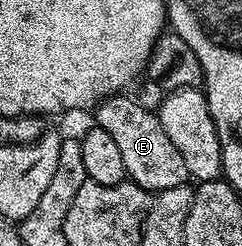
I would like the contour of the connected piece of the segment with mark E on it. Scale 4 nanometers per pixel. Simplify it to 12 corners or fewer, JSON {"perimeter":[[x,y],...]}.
{"perimeter":[[126,93],[94,107],[127,178],[149,192],[186,186],[181,152],[154,109]]}

